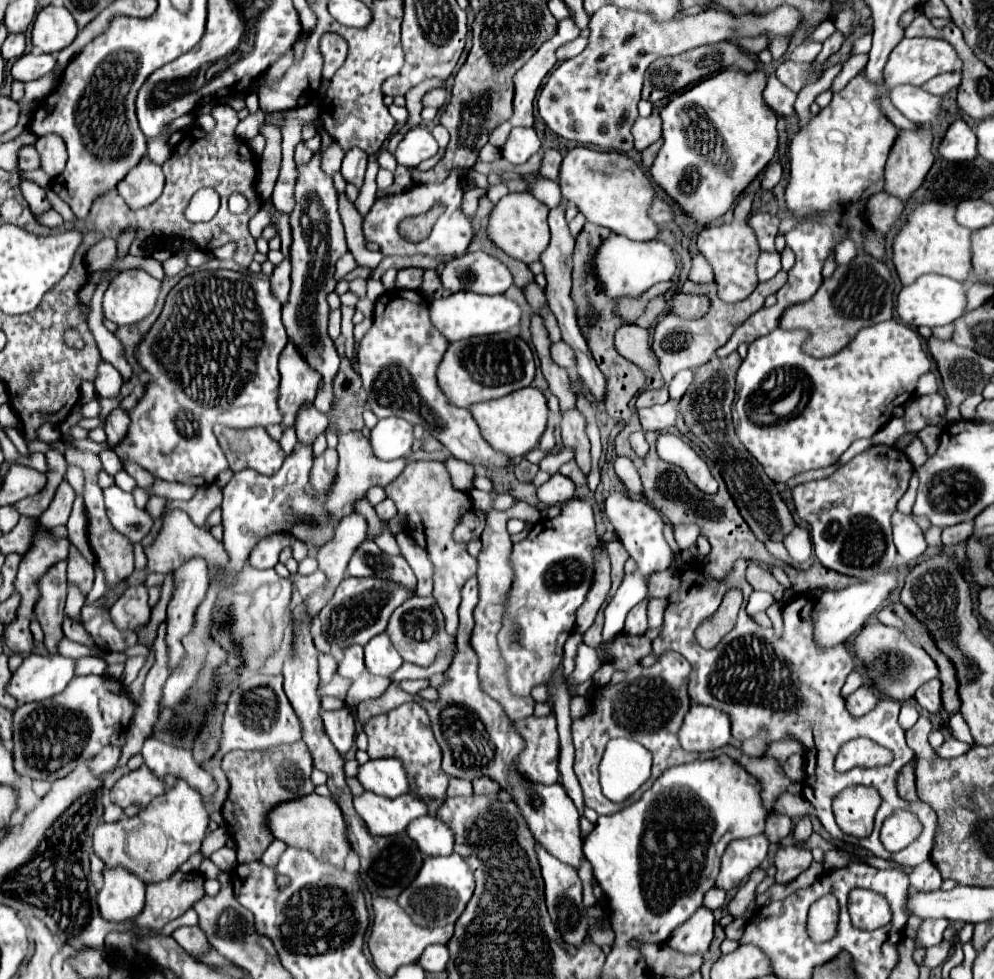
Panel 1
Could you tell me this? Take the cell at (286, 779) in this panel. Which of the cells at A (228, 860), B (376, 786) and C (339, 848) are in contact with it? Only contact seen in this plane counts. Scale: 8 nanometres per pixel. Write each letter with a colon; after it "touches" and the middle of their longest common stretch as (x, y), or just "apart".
A: touches (236, 855)
B: apart
C: touches (280, 804)

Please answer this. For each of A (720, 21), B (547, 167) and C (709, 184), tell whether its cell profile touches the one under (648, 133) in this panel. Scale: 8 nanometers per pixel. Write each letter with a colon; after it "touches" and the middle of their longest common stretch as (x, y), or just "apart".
A: touches (632, 134)
B: apart
C: touches (662, 124)

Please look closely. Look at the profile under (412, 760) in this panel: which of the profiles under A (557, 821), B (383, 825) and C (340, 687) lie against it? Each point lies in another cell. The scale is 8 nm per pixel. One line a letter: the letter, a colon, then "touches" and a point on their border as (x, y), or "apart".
A: touches (429, 724)
B: touches (417, 795)
C: apart

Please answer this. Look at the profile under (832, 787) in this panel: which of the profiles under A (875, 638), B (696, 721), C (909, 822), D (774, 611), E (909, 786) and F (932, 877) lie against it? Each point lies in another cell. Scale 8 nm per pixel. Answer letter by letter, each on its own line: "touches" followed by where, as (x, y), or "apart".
A: touches (854, 651)
B: touches (719, 710)
C: touches (910, 842)
D: touches (776, 633)
E: touches (896, 784)
F: touches (921, 863)

